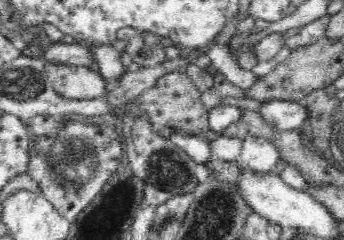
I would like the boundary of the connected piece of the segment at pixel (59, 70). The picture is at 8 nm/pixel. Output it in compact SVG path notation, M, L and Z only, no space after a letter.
M43 56L40 57L42 60L44 60L44 64L45 64L45 70L47 71L48 77L50 82L52 82L52 86L54 86L54 90L56 90L56 92L58 92L58 94L62 94L62 96L64 96L64 98L72 98L72 100L84 100L84 99L88 99L88 98L97 98L97 97L104 97L105 94L107 93L106 91L106 83L108 83L99 72L94 72L91 68L86 67L86 66L72 66L70 64L56 64L56 62L48 62L45 61L45 59L43 59Z

